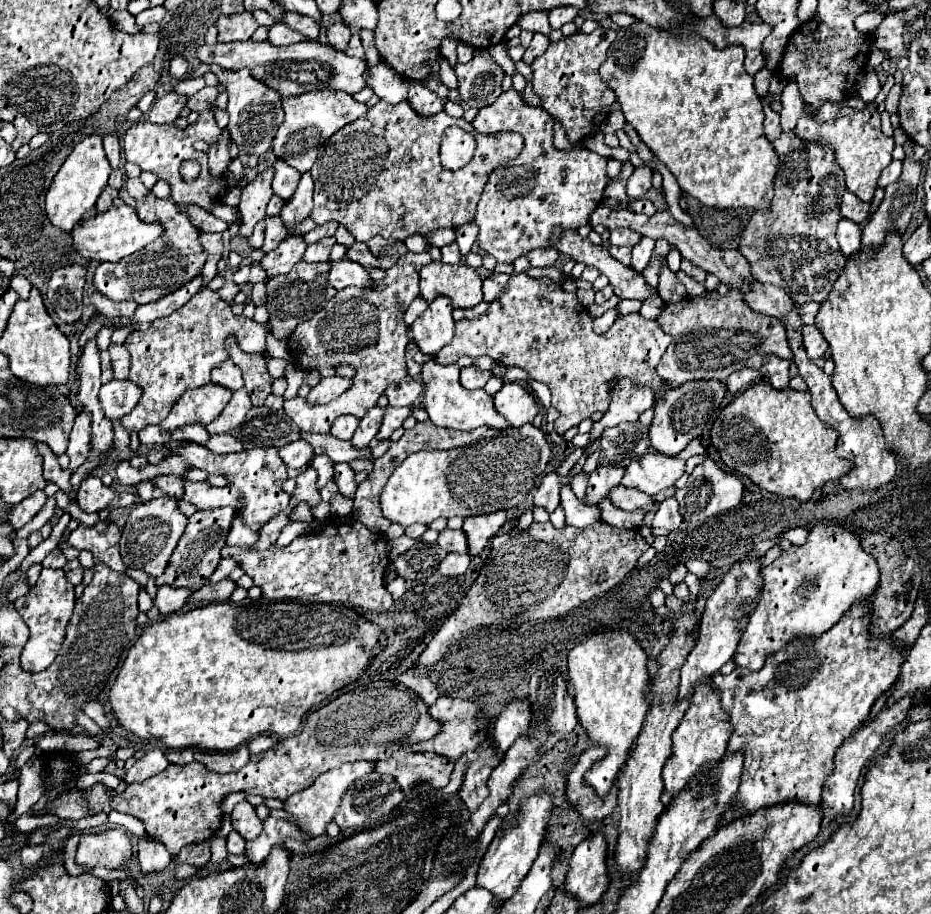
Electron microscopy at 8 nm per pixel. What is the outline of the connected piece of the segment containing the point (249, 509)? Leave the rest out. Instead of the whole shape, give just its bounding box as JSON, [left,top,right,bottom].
[164,441,290,531]

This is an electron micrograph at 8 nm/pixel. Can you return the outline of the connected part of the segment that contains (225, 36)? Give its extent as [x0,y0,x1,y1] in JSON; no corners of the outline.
[216,11,258,43]

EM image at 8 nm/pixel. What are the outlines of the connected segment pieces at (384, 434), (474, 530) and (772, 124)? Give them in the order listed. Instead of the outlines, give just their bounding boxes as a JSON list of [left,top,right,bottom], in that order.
[[376,407,412,439],[464,511,506,555],[764,111,782,141]]

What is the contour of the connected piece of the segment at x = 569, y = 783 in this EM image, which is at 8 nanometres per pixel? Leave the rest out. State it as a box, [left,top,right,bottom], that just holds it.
[566,747,616,823]

